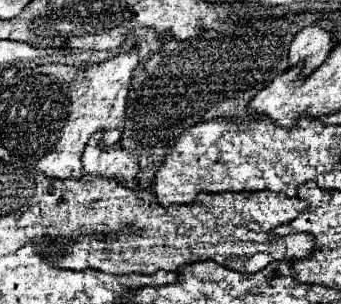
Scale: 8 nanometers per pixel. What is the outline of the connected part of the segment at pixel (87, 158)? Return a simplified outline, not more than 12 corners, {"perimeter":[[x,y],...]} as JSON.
{"perimeter":[[94,134],[82,154],[86,174],[132,182],[138,162],[118,144],[100,150]]}

